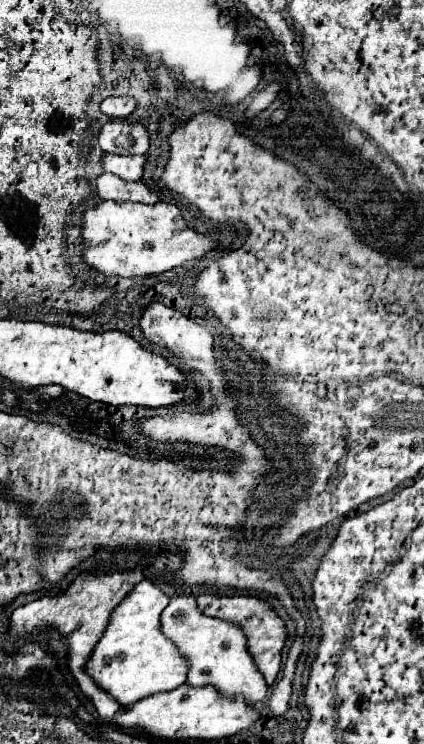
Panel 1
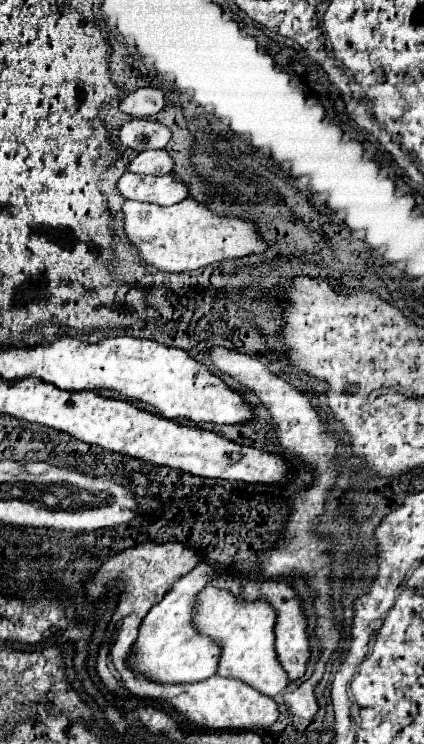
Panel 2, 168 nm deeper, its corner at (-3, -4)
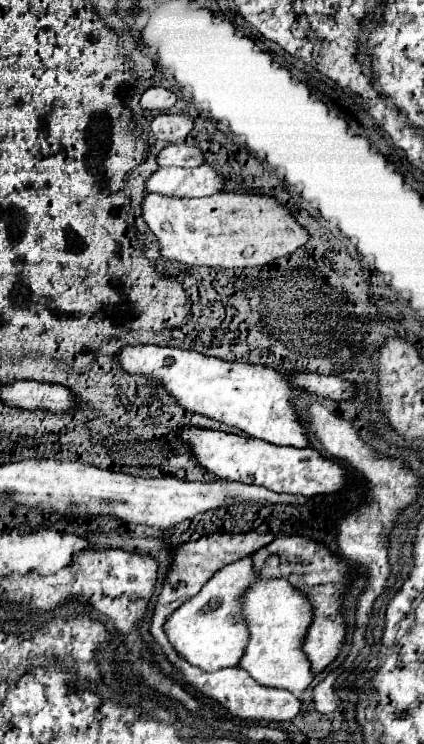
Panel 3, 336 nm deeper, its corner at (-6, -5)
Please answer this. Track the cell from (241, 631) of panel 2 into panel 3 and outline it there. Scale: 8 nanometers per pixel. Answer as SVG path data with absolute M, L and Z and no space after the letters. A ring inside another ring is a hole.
M260 579L244 593L242 615L250 625L250 643L238 667L248 671L260 685L302 695L314 679L310 661L302 651L306 631L312 623L312 605L308 597L286 579Z

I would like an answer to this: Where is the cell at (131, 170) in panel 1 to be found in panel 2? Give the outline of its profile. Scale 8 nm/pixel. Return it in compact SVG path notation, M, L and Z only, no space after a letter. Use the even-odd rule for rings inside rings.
M145 150L139 152L127 166L129 172L137 176L165 176L173 168L173 160L165 150Z

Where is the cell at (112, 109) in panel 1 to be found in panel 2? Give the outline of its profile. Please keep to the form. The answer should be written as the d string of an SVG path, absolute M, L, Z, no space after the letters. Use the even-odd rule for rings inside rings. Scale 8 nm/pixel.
M137 88L135 92L127 94L121 104L119 110L135 116L135 118L145 118L145 116L153 116L157 114L161 108L165 106L163 100L163 92L157 88Z

